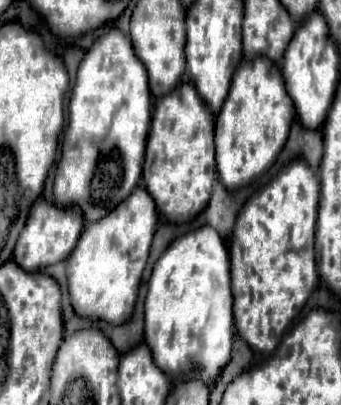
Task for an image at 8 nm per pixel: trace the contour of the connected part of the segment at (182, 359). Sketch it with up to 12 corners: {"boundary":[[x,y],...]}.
{"boundary":[[212,226],[152,270],[144,340],[174,378],[230,360],[228,248]]}

